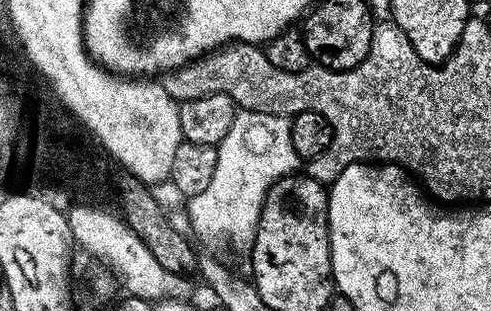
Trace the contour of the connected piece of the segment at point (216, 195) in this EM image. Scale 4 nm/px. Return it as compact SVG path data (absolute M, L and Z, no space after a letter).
M239 110L233 120L233 126L229 128L229 136L225 136L225 140L219 142L217 149L217 169L213 171L213 180L209 183L209 188L205 188L205 192L193 196L186 203L187 218L191 221L190 233L203 242L228 242L233 249L247 252L255 243L261 208L265 204L269 188L273 188L278 178L296 173L300 169L301 160L297 152L293 152L291 123L282 114Z

